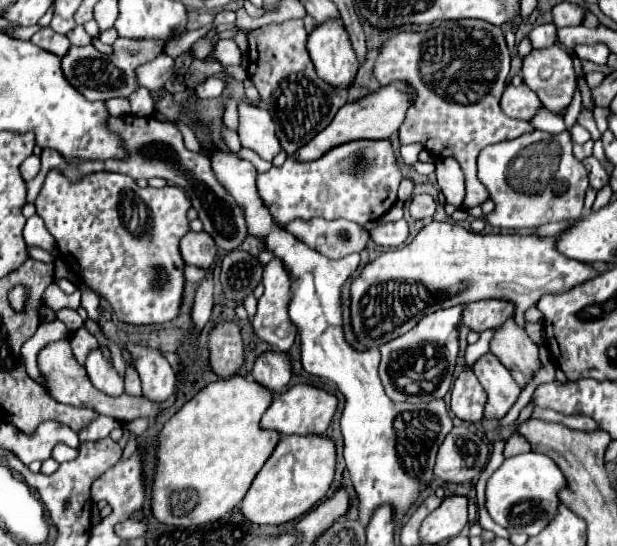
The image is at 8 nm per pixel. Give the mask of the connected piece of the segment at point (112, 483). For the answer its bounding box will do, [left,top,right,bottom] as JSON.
[91,451,145,527]

